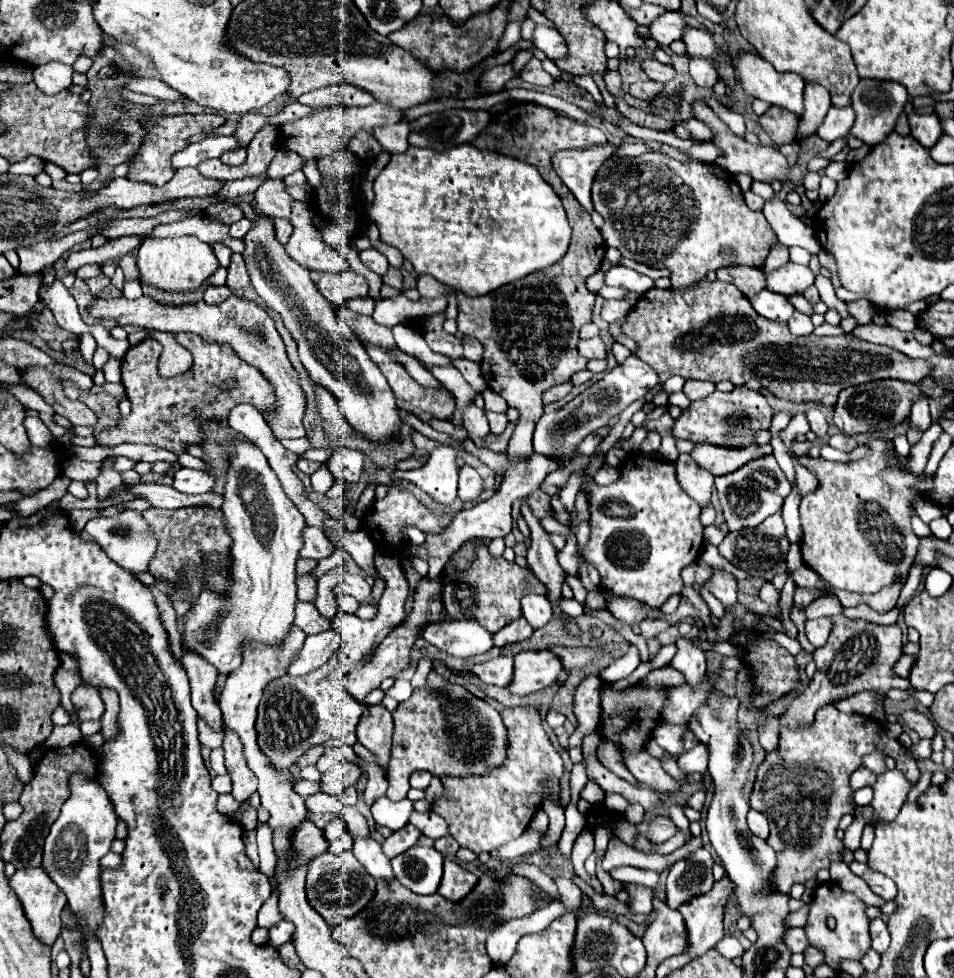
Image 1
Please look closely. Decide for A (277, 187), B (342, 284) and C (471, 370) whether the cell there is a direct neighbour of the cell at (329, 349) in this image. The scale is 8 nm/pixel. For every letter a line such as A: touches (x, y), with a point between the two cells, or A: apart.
A: touches (264, 214)
B: touches (321, 293)
C: apart

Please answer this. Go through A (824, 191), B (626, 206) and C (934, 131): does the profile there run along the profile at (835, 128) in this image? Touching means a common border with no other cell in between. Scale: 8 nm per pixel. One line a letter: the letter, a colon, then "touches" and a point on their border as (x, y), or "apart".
A: apart
B: apart
C: apart

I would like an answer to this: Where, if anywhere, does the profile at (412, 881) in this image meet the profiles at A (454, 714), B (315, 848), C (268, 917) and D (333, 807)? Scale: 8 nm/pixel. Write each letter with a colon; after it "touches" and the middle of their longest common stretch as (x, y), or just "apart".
A: apart
B: apart
C: apart
D: apart

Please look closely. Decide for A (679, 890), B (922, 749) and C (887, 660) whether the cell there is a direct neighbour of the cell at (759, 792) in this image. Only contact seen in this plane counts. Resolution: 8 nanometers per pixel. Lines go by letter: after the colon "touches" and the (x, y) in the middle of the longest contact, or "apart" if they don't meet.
A: apart
B: touches (911, 754)
C: touches (811, 722)

